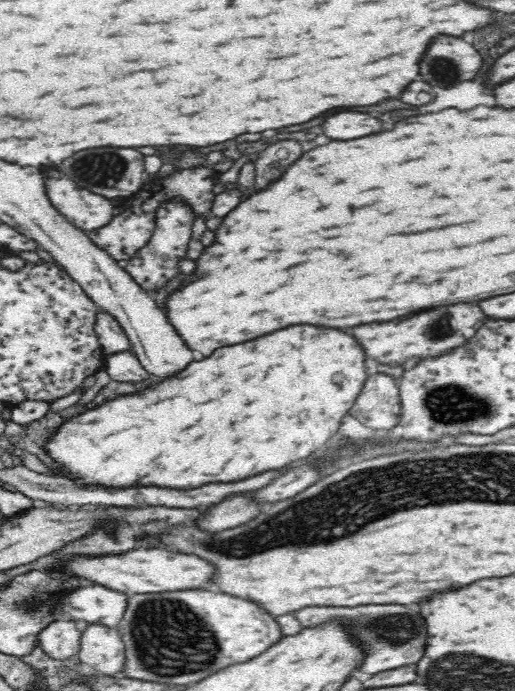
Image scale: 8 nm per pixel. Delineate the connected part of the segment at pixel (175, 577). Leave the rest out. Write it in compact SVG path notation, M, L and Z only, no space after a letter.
M138 548L124 556L108 556L108 558L76 558L64 562L74 574L96 582L98 586L114 588L118 592L126 592L128 596L134 594L160 594L160 592L176 592L176 590L192 590L192 588L206 588L216 574L214 564L202 560L200 556L192 554L178 554L160 548Z

